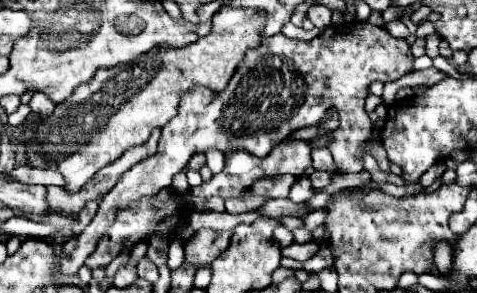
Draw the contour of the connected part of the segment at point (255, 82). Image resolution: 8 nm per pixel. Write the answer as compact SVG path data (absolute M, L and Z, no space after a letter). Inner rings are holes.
M345 23L345 25L331 25L325 31L321 31L319 37L311 41L299 41L299 39L289 39L283 33L265 37L261 47L251 49L247 57L239 63L233 79L229 81L227 89L221 93L211 93L209 89L195 87L187 91L179 103L179 113L163 127L161 139L157 153L135 163L135 167L127 169L121 177L119 183L101 199L97 215L91 219L91 223L85 227L85 231L75 237L65 241L59 251L57 251L57 263L61 273L77 273L79 267L85 263L85 259L95 251L97 241L101 235L113 225L115 217L123 207L127 207L129 201L139 201L141 197L147 195L157 195L165 187L171 185L171 179L175 173L179 173L191 159L193 153L205 153L207 149L219 149L223 153L233 151L233 149L245 149L251 155L265 157L273 145L283 141L287 135L291 135L297 129L315 125L319 123L321 117L329 107L335 107L339 111L339 129L329 133L333 139L327 145L329 151L333 153L335 165L339 173L357 173L363 169L361 165L361 145L371 137L371 121L365 113L365 97L367 97L367 87L373 81L395 81L401 79L403 75L413 71L413 53L409 49L409 43L405 39L393 37L385 27L377 27L371 23Z

